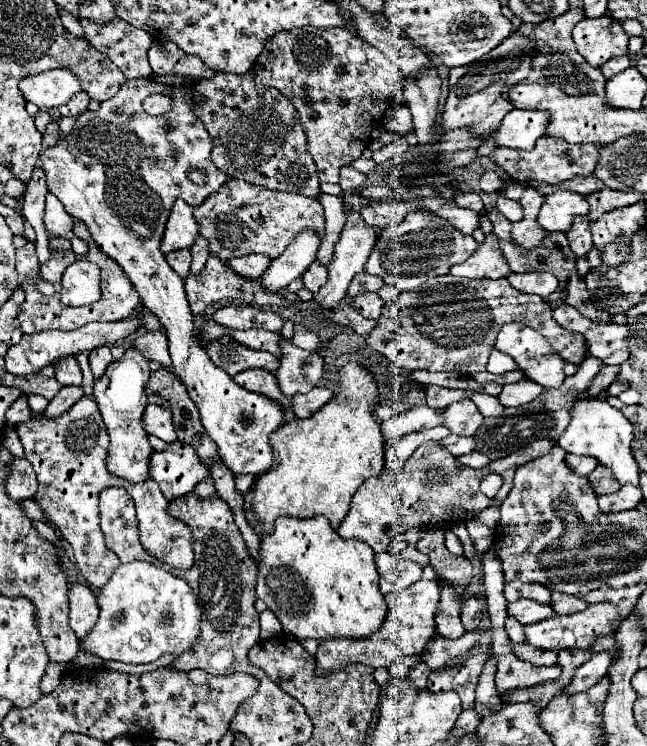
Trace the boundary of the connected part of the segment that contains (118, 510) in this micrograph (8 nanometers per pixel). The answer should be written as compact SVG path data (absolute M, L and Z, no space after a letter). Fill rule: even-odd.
M108 487L100 493L100 517L102 517L102 533L106 537L106 547L118 555L122 563L128 561L150 561L142 545L138 543L138 531L134 533L134 525L128 515L128 493L126 489Z

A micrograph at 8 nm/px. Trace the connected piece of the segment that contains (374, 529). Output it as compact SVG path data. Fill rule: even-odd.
M540 439L540 441L534 441L532 445L520 449L518 453L490 461L484 469L466 467L466 469L458 471L456 457L452 453L448 453L448 449L444 449L442 445L424 443L406 461L402 473L398 473L398 475L382 473L378 477L368 479L366 483L362 483L362 487L352 497L350 511L348 511L346 519L338 527L338 535L344 539L360 539L360 541L368 543L376 553L382 553L388 549L388 543L396 535L404 533L410 527L454 525L454 523L458 523L458 509L464 509L464 513L466 513L464 519L472 519L482 509L486 509L490 503L488 497L482 495L478 489L478 483L488 473L498 473L504 479L504 485L496 494L497 500L503 501L513 487L514 471L520 465L548 453L548 449L552 449L552 445L554 445L552 439ZM458 483L474 483L474 487L466 487L466 489L458 491Z

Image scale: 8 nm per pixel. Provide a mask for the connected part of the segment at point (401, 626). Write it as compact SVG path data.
M418 581L404 591L386 595L388 613L376 633L372 633L366 639L358 639L358 641L356 639L328 639L328 641L320 643L320 647L316 651L316 663L318 663L320 673L334 671L334 669L346 667L350 663L364 663L372 669L390 667L400 657L420 655L424 651L426 643L436 633L434 615L436 615L438 599L440 599L438 581Z

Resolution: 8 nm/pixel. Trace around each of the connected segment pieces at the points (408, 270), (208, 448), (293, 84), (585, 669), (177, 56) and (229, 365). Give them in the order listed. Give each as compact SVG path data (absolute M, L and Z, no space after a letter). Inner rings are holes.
M412 211L400 225L390 225L378 233L378 241L366 263L366 271L372 275L380 275L398 291L410 291L432 277L446 275L452 265L466 261L476 247L478 243L474 241L474 237L468 237L460 231L456 235L456 229L448 221L428 211Z
M158 369L156 373L152 373L150 379L148 379L148 385L146 385L146 397L148 397L148 403L156 403L156 405L162 405L162 407L170 409L178 439L184 441L184 443L188 443L190 447L194 447L194 451L198 453L200 461L202 461L206 467L210 467L214 461L220 461L218 449L216 449L214 441L208 437L206 429L204 429L202 423L200 423L200 413L198 413L196 405L192 403L192 399L190 399L188 393L186 393L186 387L178 381L176 375L168 373L166 369Z
M300 27L286 33L276 33L260 53L254 65L254 81L260 87L278 89L284 97L292 101L298 111L300 125L306 133L306 149L316 163L316 173L320 183L338 183L338 171L344 165L350 165L362 155L370 145L370 133L382 125L382 119L396 107L400 107L404 87L398 85L402 79L400 69L386 59L386 55L358 37L356 31L332 27Z
M592 653L592 659L576 669L576 677L564 689L564 693L578 693L578 691L590 689L608 673L606 667L608 667L606 665L606 653Z
M156 41L150 51L148 51L150 65L156 75L186 75L194 79L204 79L204 77L214 77L216 71L208 69L200 57L192 57L184 53L176 43L170 41Z
M224 337L220 341L214 341L208 345L208 357L222 369L226 369L232 377L246 369L268 369L270 373L276 373L278 359L272 353L266 351L254 351L246 349L244 345L238 345L236 341Z

